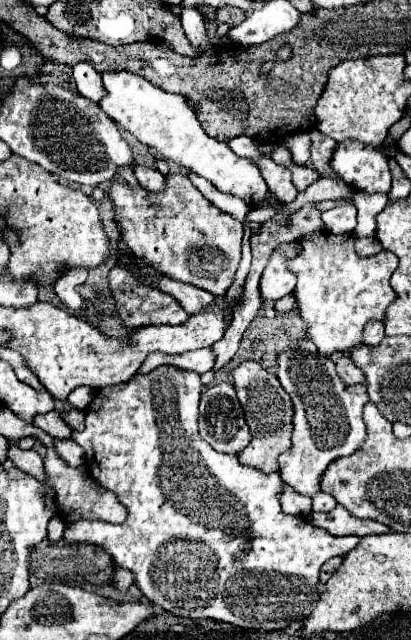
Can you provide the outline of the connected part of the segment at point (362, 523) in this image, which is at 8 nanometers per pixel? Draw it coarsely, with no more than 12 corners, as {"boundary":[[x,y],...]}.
{"boundary":[[341,505],[311,513],[331,535],[387,535],[387,525],[353,517]]}

